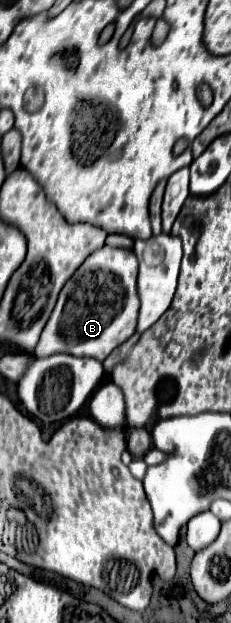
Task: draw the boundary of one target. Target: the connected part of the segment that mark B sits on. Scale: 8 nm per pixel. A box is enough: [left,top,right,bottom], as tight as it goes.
[34,245,140,361]

